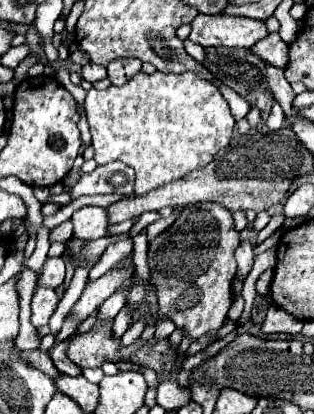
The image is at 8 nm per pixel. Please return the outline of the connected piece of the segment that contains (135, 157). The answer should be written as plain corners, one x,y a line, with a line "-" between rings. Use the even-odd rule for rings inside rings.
139,72
123,86
111,86
107,90
91,88
85,98
85,114
91,128
91,146
95,148
95,162
107,164
121,160
135,170
135,194
147,194
149,190
183,178
183,174
207,166
215,154
231,140
235,118
227,100
221,96
213,82
197,78
197,74
145,74

